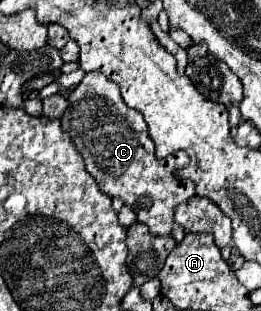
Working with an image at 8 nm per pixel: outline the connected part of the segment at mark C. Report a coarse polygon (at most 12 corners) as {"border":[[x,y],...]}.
{"border":[[87,73],[61,129],[99,191],[171,235],[195,185],[157,159],[143,115]]}

